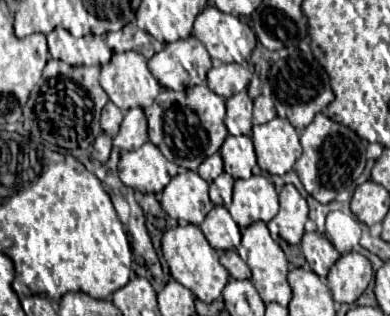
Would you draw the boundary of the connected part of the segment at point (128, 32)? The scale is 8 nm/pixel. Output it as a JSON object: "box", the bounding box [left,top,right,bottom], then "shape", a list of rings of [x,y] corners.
{"box":[107,24,164,59],"shape":[[[127,24],[123,30],[107,34],[107,44],[113,52],[135,50],[135,52],[141,52],[147,59],[150,59],[153,54],[161,51],[164,47],[161,43],[159,46],[158,42],[154,42],[152,36],[139,30],[135,24]]]}

